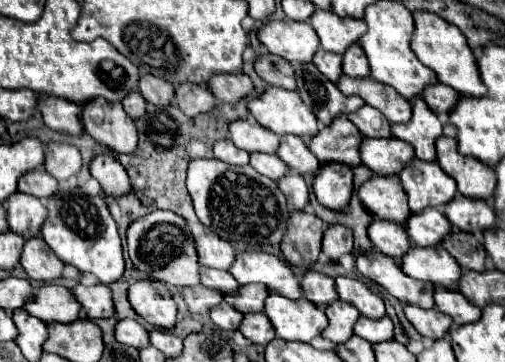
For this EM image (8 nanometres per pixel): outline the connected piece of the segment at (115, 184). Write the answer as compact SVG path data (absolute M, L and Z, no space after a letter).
M99 154L99 156L91 158L89 172L93 178L99 180L101 188L107 196L119 198L119 196L131 192L131 182L129 182L125 168L111 154Z

